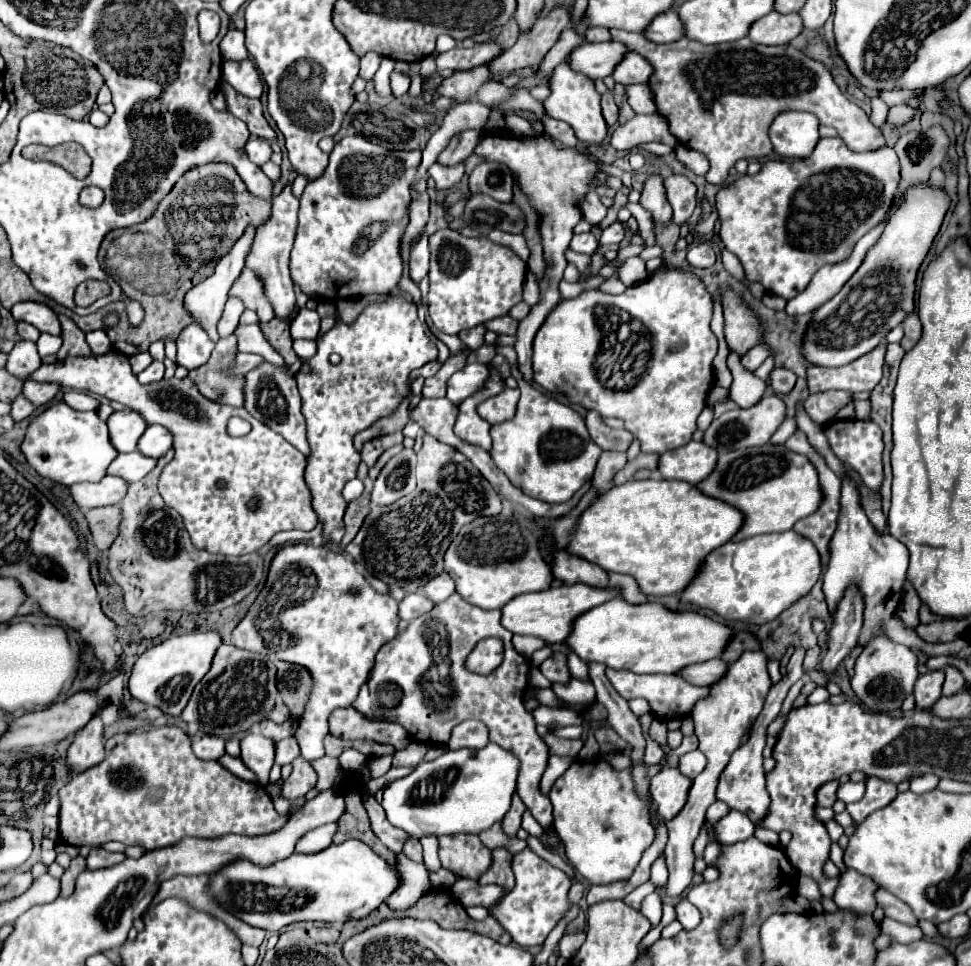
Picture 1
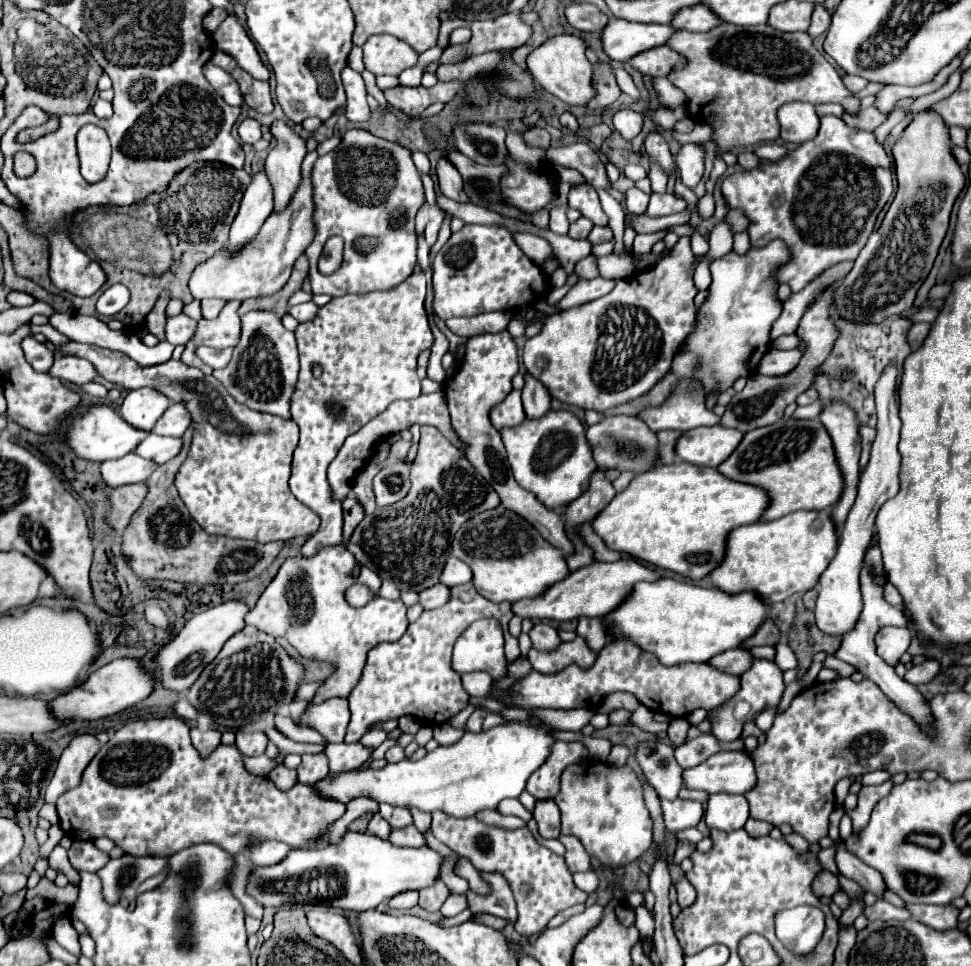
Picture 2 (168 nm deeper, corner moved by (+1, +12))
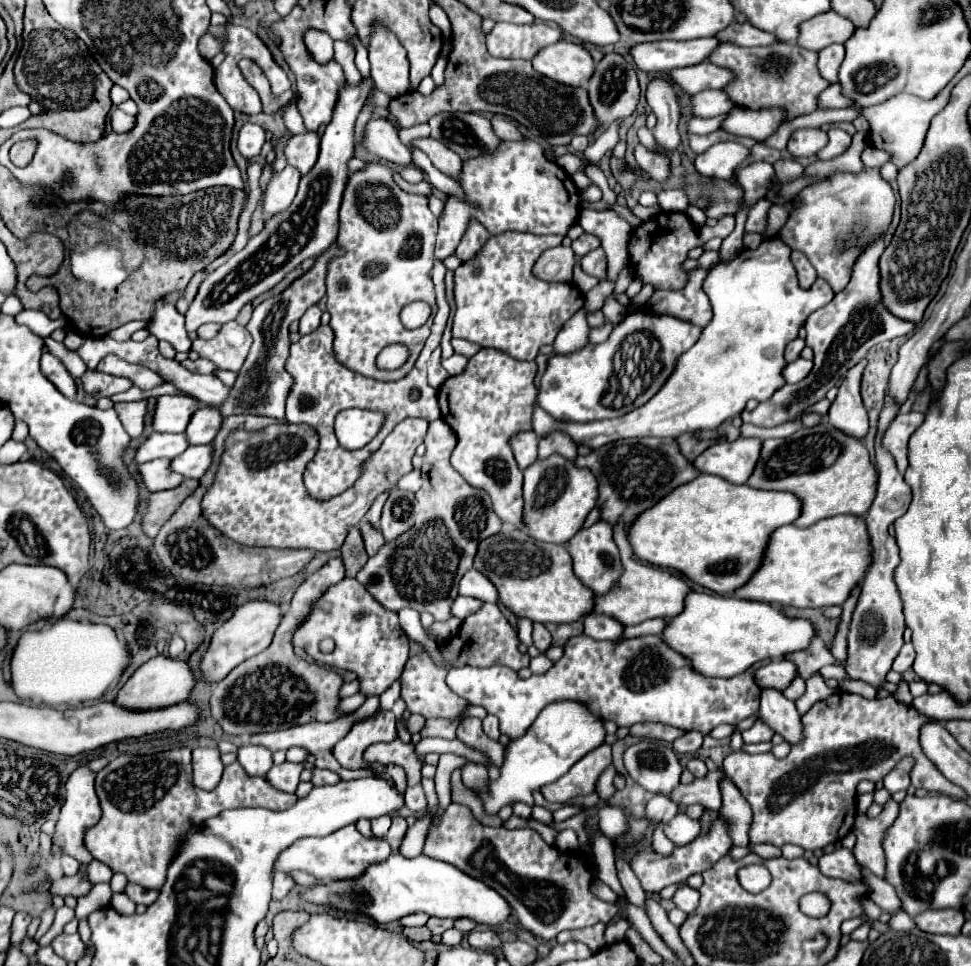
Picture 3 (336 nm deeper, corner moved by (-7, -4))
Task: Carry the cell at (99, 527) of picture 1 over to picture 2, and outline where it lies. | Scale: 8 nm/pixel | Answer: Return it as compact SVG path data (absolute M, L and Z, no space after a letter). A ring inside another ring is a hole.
M127 484L111 490L111 512L109 512L109 524L115 530L125 530L131 522L131 516L137 512L137 508L143 504L143 498L147 496L147 484Z

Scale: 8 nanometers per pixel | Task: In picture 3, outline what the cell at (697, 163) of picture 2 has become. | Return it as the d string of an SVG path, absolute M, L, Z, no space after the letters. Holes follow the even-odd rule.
M719 142L695 158L695 170L705 178L729 180L749 150L737 142Z

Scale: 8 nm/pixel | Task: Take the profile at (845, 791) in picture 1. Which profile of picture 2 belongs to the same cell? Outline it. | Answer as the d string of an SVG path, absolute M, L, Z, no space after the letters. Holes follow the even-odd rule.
M875 770L875 772L869 772L863 776L863 786L869 786L869 784L883 784L885 780L889 780L891 774L885 772L885 770Z

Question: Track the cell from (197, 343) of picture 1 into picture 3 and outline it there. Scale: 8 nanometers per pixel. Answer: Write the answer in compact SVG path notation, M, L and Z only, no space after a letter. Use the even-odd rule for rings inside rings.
M163 300L157 302L149 332L159 340L167 340L177 352L191 352L191 338L185 330L185 318L175 310L175 306L163 304Z

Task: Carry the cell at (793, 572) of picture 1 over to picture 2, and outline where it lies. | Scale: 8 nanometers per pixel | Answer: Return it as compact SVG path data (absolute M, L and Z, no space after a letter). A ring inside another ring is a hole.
M799 510L769 522L735 528L727 538L727 556L711 574L713 586L723 592L757 592L765 604L783 602L793 594L815 588L821 572L835 556L837 528L829 510Z

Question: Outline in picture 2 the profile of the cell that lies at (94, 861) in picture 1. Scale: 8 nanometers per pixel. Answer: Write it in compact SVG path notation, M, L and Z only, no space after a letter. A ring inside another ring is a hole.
M73 840L69 848L69 862L75 870L97 872L109 862L109 856L99 852L91 840Z

